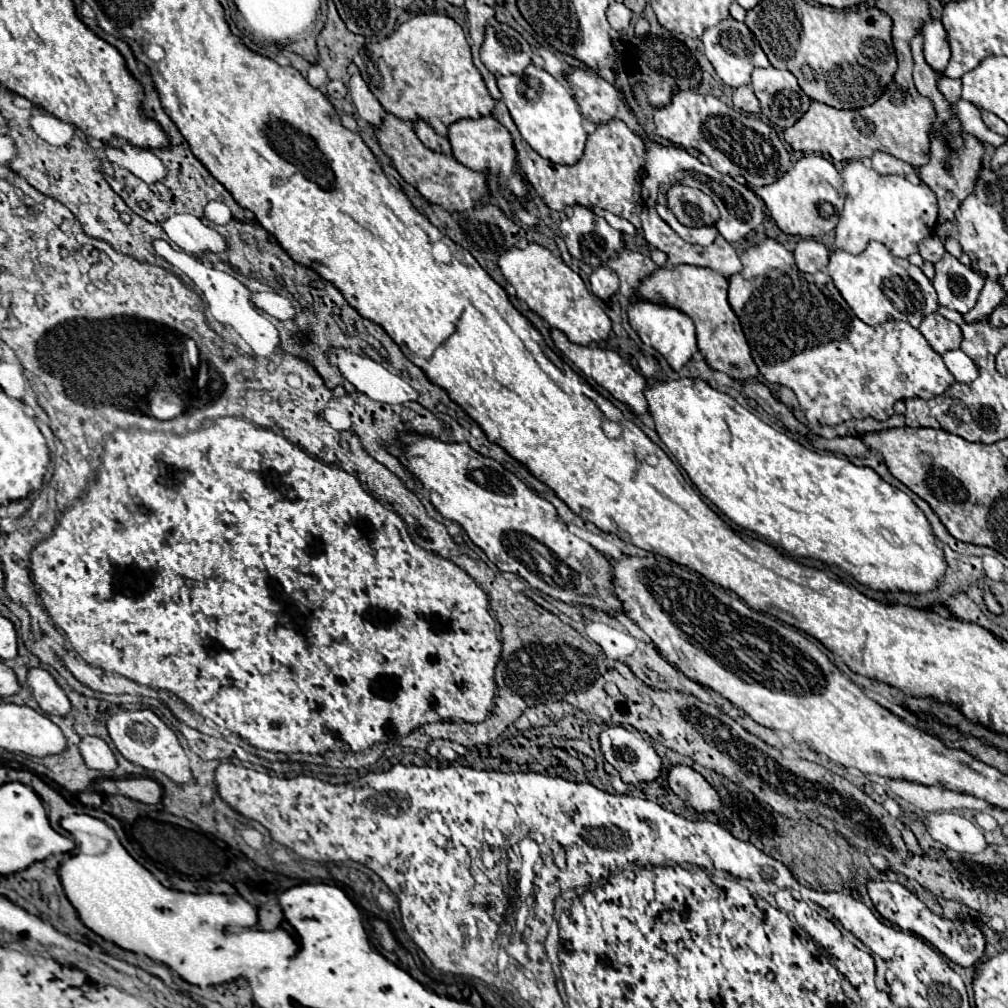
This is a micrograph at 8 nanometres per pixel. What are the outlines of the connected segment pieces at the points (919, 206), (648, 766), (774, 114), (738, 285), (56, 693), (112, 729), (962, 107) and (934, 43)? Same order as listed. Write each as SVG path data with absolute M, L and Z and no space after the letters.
M851 160L843 172L845 182L845 208L835 228L837 248L849 254L861 254L865 246L875 240L885 244L895 256L907 258L917 252L917 244L935 232L937 226L937 200L933 190L925 184L911 184L905 178L881 176L873 168L867 168L861 160Z
M623 726L605 728L599 734L599 746L601 746L605 760L621 774L623 782L651 782L659 776L661 758L657 756L657 752L651 748L651 744L639 732L629 732Z
M757 68L753 70L751 88L761 102L765 116L783 130L793 126L811 104L809 96L799 88L797 78L789 70Z
M763 240L759 242L757 246L749 248L747 252L741 254L741 262L743 262L743 270L739 274L735 274L733 278L729 278L729 304L733 308L733 312L737 314L737 318L741 320L741 326L743 326L743 332L745 332L745 338L751 346L751 354L753 354L753 360L755 364L759 366L759 372L765 376L765 380L769 384L779 384L779 386L789 386L801 408L805 410L807 414L807 420L817 420L821 426L837 426L841 422L847 422L847 420L853 420L853 418L875 418L875 420L887 420L893 416L893 404L897 400L909 400L909 398L935 398L939 394L943 394L953 382L953 374L947 370L947 366L943 364L941 356L927 344L927 340L923 338L923 334L909 326L907 322L883 322L883 324L877 324L875 328L873 326L867 326L865 322L861 322L851 310L849 306L845 306L845 300L841 298L841 294L837 294L837 288L833 286L831 278L827 274L803 274L797 270L795 266L795 258L789 250L785 250L777 240Z
M29 668L27 684L31 688L31 694L33 694L35 702L39 704L39 708L45 714L65 716L71 710L69 698L57 686L55 678L47 670L43 670L43 668Z
M125 710L125 712L113 714L107 720L107 730L115 748L129 762L143 766L145 770L151 770L151 772L163 772L167 778L171 778L177 784L185 784L191 780L191 770L189 770L189 760L185 756L185 750L181 748L173 730L167 728L163 720L151 710Z
M957 100L957 102L955 102L955 112L957 112L957 118L959 118L963 130L965 130L965 132L971 132L971 134L977 136L981 142L993 144L995 148L997 148L997 146L1003 146L1003 144L1007 142L1005 136L999 136L999 134L991 132L991 130L983 124L979 110L977 110L971 102Z
M927 20L923 24L923 34L925 34L925 60L931 64L939 74L945 70L949 62L949 46L947 46L947 34L943 30L943 24L939 20Z

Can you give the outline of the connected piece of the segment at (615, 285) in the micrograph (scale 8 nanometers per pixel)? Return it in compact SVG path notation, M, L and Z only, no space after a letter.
M607 266L595 268L589 280L591 280L591 292L601 300L609 300L619 290L619 276Z

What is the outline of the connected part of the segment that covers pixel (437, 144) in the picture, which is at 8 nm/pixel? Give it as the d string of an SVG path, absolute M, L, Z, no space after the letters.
M417 120L417 122L413 122L413 128L415 128L415 134L419 136L419 140L421 140L425 146L429 146L429 148L433 148L433 150L439 150L439 152L443 152L443 154L451 154L449 140L443 138L443 136L439 136L427 122Z

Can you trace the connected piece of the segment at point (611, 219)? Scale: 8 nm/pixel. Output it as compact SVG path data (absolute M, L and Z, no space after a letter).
M603 212L601 216L603 216L615 230L619 230L619 232L623 232L623 234L629 234L629 236L637 236L637 228L635 228L629 220L619 218L619 216L611 214L611 212Z

